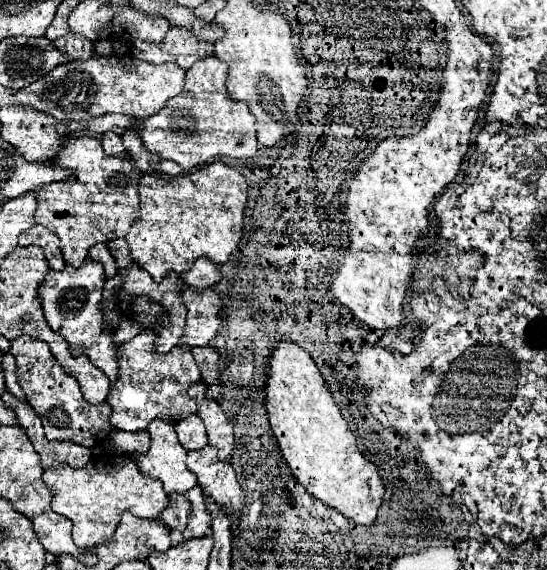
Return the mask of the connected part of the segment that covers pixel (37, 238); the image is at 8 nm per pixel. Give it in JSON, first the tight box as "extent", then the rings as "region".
{"extent":[19,224,65,270],"region":[[[41,224],[29,228],[21,234],[19,236],[19,246],[39,246],[39,248],[43,248],[43,252],[47,256],[47,262],[53,270],[61,270],[65,266],[57,236],[51,234],[49,230],[45,230],[45,226],[41,226]]]}

